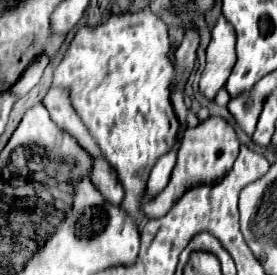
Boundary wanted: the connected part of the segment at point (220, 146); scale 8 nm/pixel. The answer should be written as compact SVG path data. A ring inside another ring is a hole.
M210 116L196 128L186 128L180 150L178 150L178 160L172 170L172 178L170 178L168 186L154 198L146 198L146 196L142 198L144 216L160 218L172 208L176 198L180 198L180 194L184 194L184 190L188 190L188 186L198 186L200 182L216 182L216 180L224 178L224 174L228 174L228 170L232 170L234 160L238 158L238 150L240 150L240 140L238 140L234 128L220 116Z

